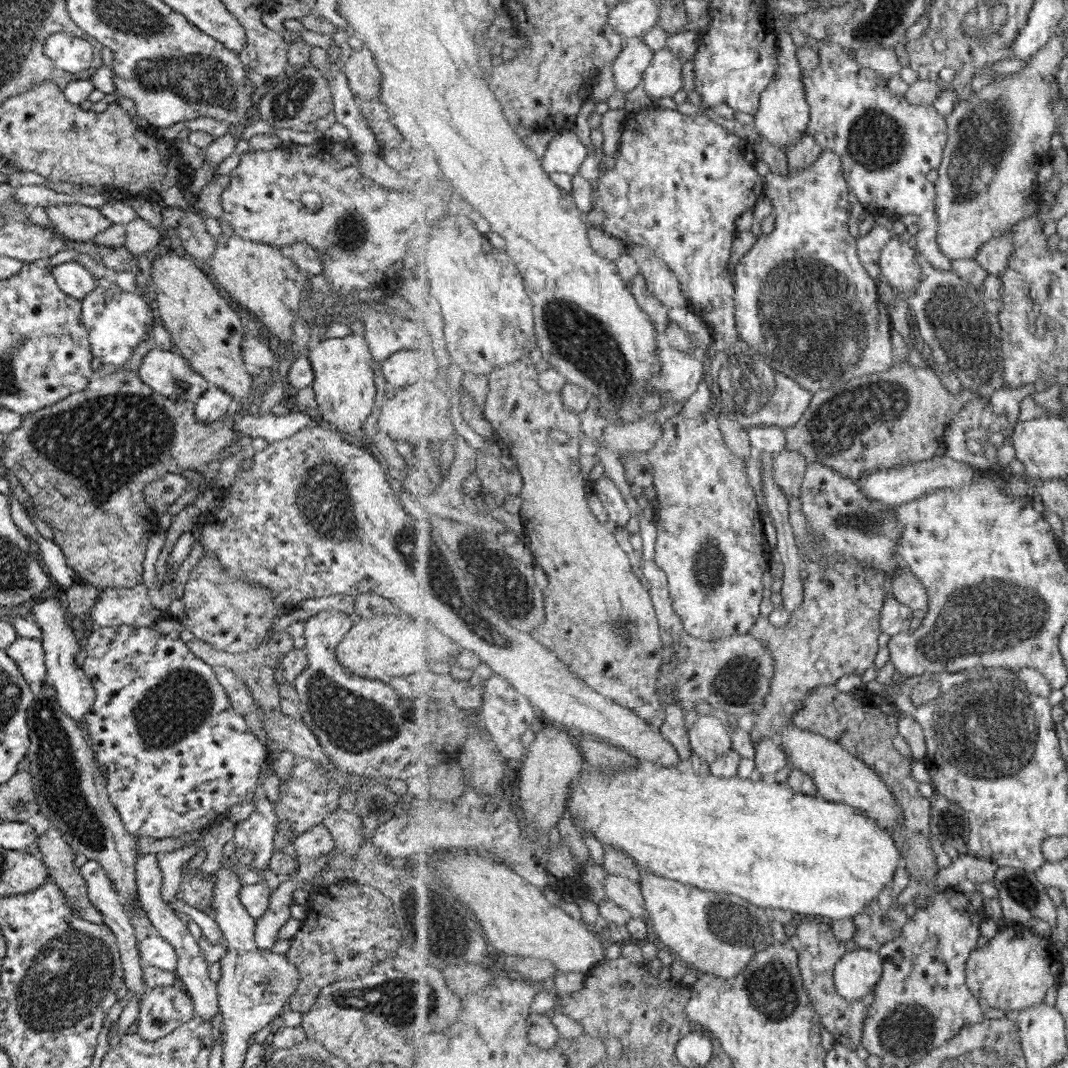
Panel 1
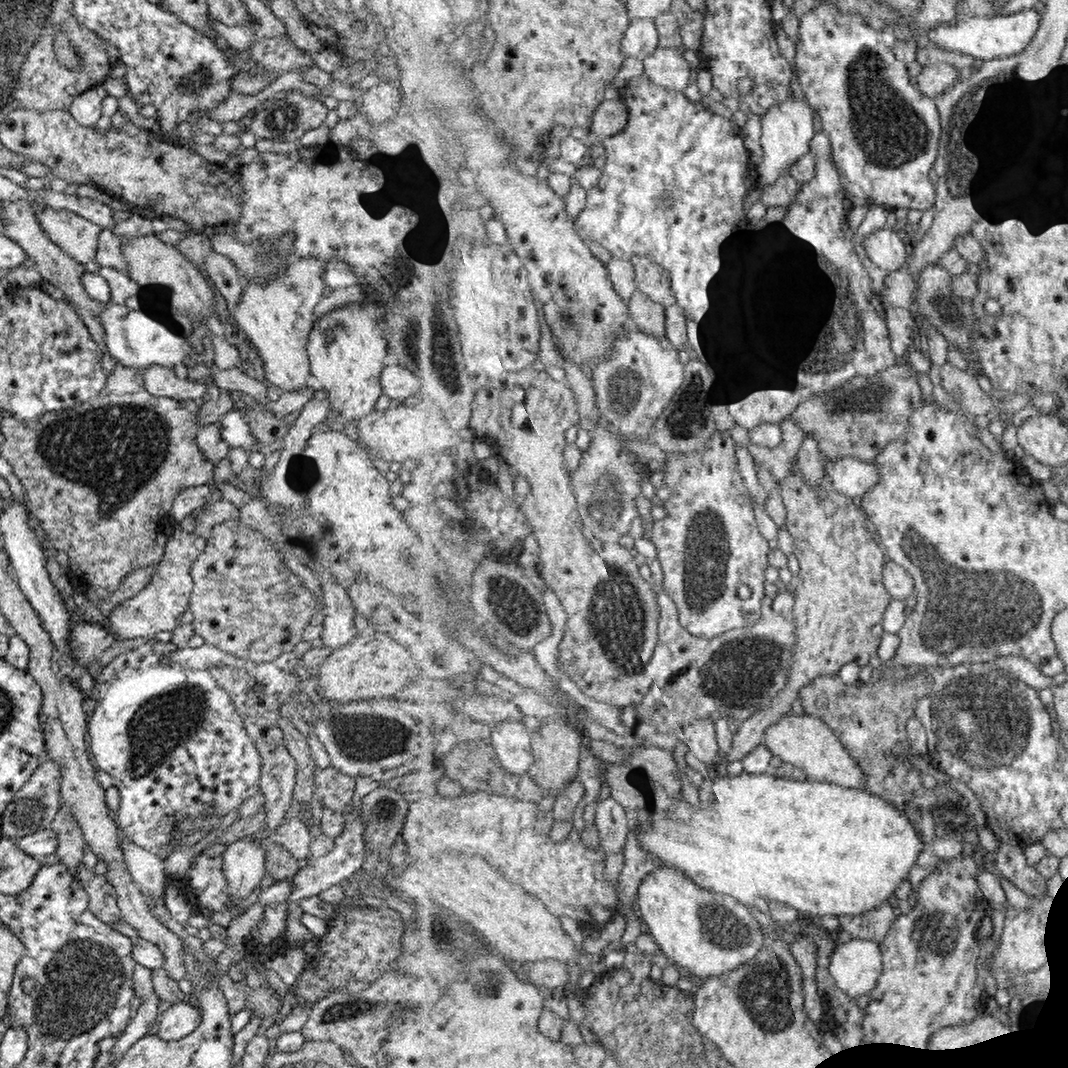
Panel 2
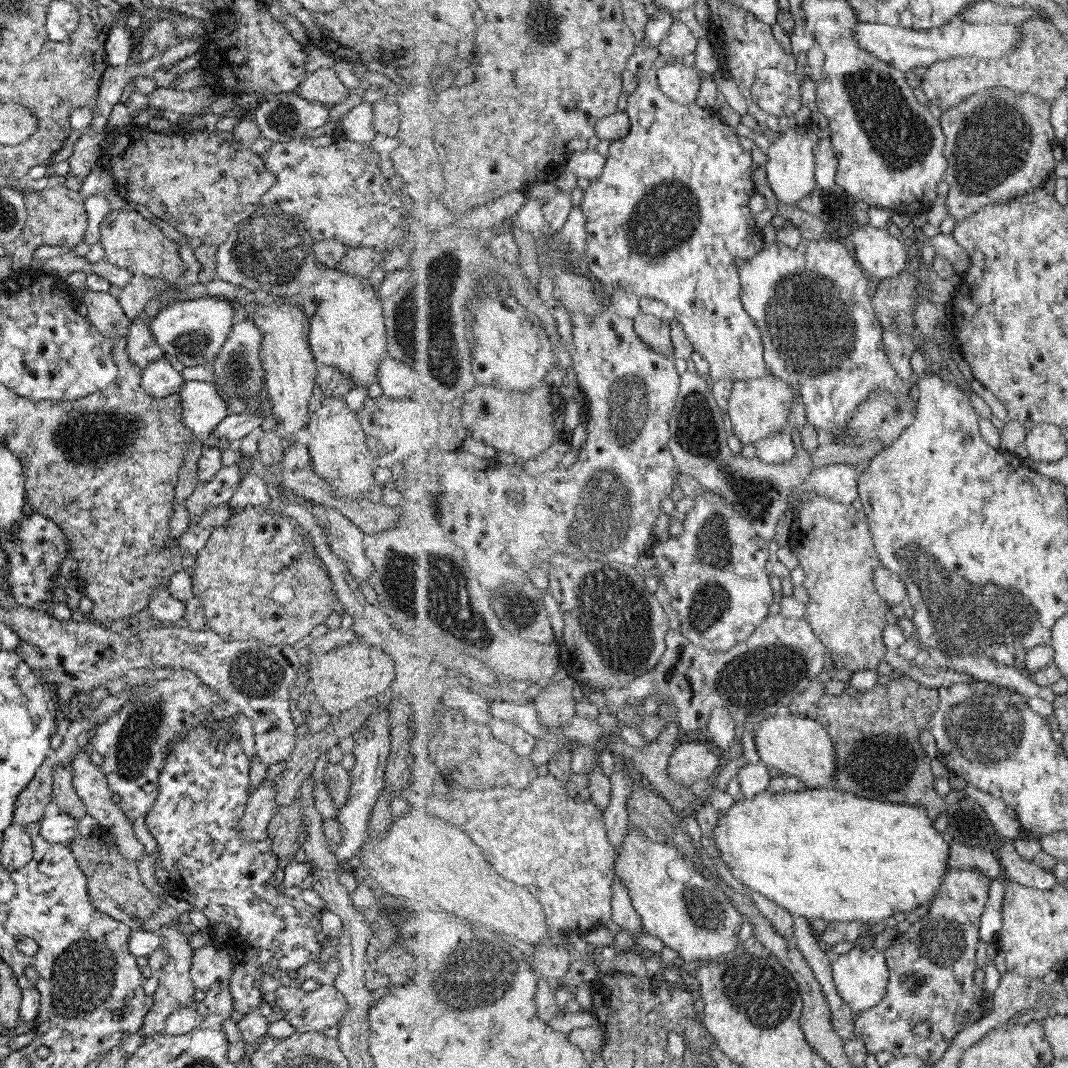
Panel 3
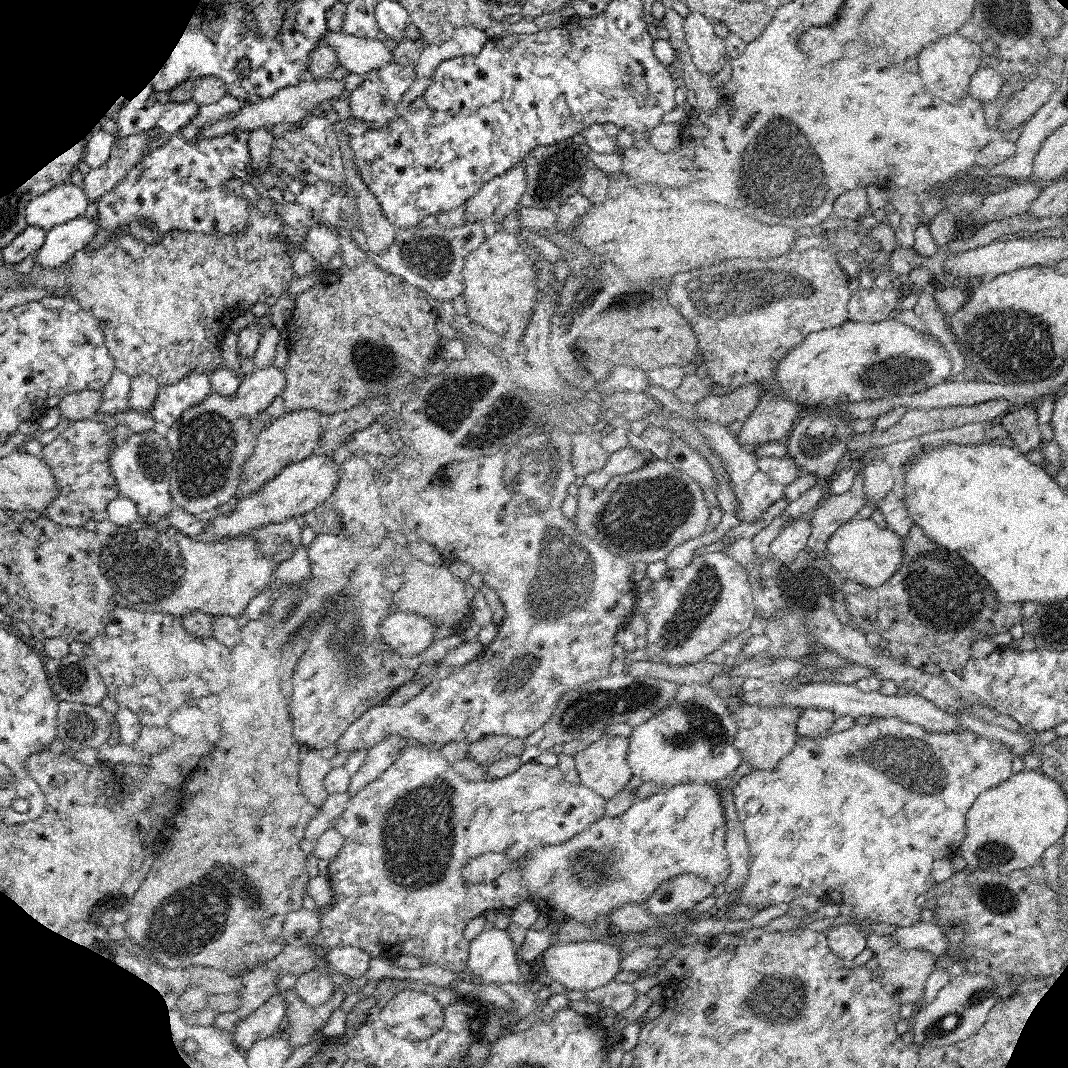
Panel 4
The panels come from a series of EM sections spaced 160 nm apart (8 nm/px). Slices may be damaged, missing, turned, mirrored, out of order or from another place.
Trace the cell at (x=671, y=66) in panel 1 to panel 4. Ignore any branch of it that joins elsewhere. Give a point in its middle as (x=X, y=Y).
(x=350, y=962)

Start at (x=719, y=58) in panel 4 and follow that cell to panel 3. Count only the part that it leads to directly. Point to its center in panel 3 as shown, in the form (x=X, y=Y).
(x=316, y=1011)

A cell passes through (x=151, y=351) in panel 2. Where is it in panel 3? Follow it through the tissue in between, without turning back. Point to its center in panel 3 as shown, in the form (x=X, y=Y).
(x=193, y=331)

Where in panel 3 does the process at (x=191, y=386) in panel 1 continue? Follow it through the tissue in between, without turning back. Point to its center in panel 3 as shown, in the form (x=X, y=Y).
(x=159, y=380)

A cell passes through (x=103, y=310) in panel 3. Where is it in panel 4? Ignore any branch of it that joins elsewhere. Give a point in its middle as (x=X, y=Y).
(x=77, y=406)

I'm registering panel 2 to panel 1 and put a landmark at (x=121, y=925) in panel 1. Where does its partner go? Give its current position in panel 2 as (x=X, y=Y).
(x=125, y=934)

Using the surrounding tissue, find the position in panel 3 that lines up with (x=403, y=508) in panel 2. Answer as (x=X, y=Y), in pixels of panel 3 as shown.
(x=399, y=499)

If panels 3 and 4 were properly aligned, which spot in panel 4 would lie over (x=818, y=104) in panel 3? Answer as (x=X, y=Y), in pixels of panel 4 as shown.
(x=453, y=1039)

